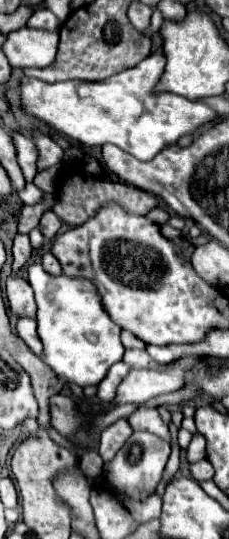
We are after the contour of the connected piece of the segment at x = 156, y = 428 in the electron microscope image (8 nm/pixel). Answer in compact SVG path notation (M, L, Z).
M141 407L133 415L129 415L127 419L135 431L148 431L170 442L170 431L167 429L167 425L161 421L157 409L143 409Z

